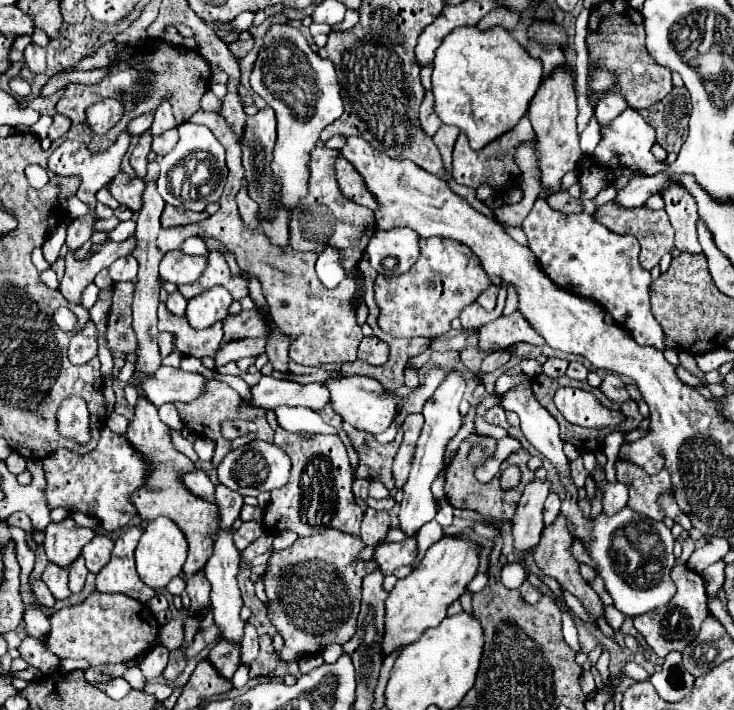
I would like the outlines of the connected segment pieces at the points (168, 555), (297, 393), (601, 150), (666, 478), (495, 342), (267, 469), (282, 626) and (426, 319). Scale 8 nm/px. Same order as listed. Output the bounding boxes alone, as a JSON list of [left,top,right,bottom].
[[136,517,186,589],[252,377,330,411],[593,109,666,177],[614,457,670,521],[478,313,544,353],[216,439,290,497],[264,529,376,663],[374,237,490,339]]

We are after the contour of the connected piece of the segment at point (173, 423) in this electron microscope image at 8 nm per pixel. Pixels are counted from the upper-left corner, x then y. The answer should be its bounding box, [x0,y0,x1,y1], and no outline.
[160,403,184,433]

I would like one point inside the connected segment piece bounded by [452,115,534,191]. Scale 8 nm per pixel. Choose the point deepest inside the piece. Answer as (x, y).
(494, 165)

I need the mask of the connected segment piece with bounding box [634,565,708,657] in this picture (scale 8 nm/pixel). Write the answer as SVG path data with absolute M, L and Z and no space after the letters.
M678 565L672 569L672 581L676 585L676 595L672 597L672 601L668 601L668 605L660 607L660 609L654 609L652 613L644 613L634 619L636 631L646 639L648 647L658 657L666 657L666 653L670 653L670 651L684 651L684 647L700 631L702 621L708 617L708 605L706 605L708 597L706 597L702 577L694 571L690 571L686 565Z

